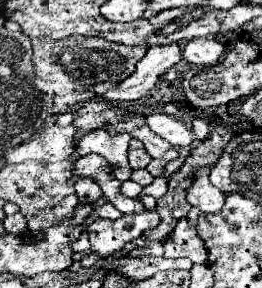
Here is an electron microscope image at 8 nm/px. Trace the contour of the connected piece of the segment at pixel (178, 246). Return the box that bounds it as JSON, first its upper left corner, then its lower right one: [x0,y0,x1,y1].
[165,218,207,264]

